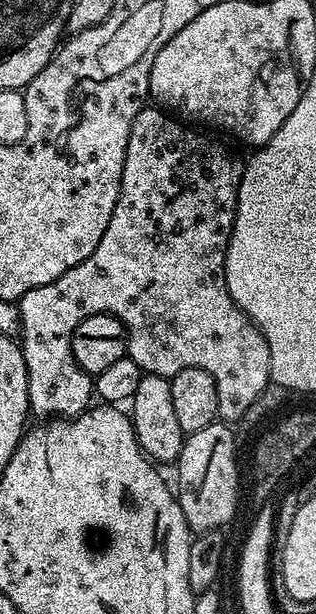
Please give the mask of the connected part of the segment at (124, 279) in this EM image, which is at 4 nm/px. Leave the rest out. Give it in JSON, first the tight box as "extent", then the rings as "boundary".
{"extent":[18,107,272,423],"boundary":[[[145,107],[134,119],[130,127],[130,139],[126,143],[126,159],[122,167],[122,179],[120,180],[120,194],[118,203],[114,207],[114,215],[110,215],[110,223],[106,223],[106,235],[102,235],[102,243],[94,247],[94,255],[90,259],[82,259],[78,267],[70,267],[54,283],[46,283],[42,287],[34,287],[26,291],[18,302],[20,306],[20,336],[18,344],[22,355],[26,359],[26,375],[28,376],[28,412],[36,419],[67,419],[77,417],[85,412],[94,401],[94,377],[93,374],[82,371],[72,354],[72,336],[82,323],[82,319],[90,319],[90,315],[102,315],[109,313],[124,324],[124,330],[128,332],[127,356],[138,363],[138,367],[145,374],[153,373],[159,377],[171,378],[178,371],[198,367],[209,373],[216,380],[218,387],[218,417],[221,422],[237,423],[243,422],[246,411],[258,395],[270,384],[272,375],[272,353],[269,345],[262,335],[259,327],[236,306],[230,291],[226,287],[226,275],[224,264],[226,263],[226,251],[228,240],[232,234],[232,224],[236,218],[236,200],[238,199],[238,187],[240,186],[240,175],[242,172],[241,162],[236,162],[226,150],[212,141],[207,141],[200,133],[187,129],[175,116],[169,115],[159,107]]]}

